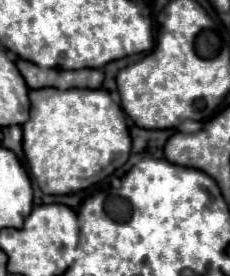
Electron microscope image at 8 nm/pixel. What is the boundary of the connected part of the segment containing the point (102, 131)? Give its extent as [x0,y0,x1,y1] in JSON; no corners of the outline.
[22,88,132,194]

